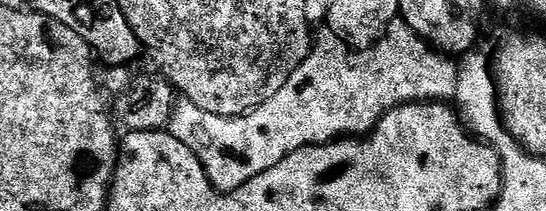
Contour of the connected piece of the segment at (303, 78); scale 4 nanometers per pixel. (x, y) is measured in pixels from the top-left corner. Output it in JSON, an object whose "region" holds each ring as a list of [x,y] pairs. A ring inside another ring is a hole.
{"region":[[[325,21],[315,23],[315,50],[276,97],[259,109],[246,113],[204,112],[199,116],[209,144],[206,152],[199,153],[199,158],[209,185],[217,193],[232,194],[240,187],[247,187],[279,163],[284,155],[300,150],[304,143],[326,142],[327,139],[346,135],[364,136],[396,107],[415,101],[446,102],[459,95],[457,77],[443,76],[432,70],[412,76],[412,80],[408,80],[408,84],[400,84],[400,88],[388,88],[376,57],[392,56],[391,73],[396,74],[396,40],[400,40],[400,36],[386,33],[370,46],[358,46],[352,32],[344,28],[344,34],[346,36],[336,34]]]}

